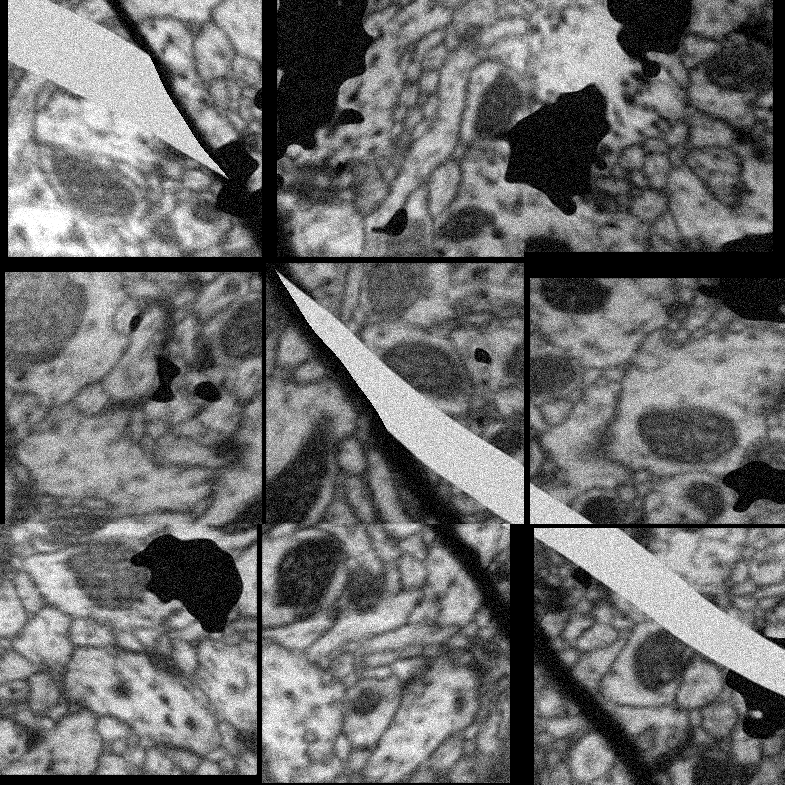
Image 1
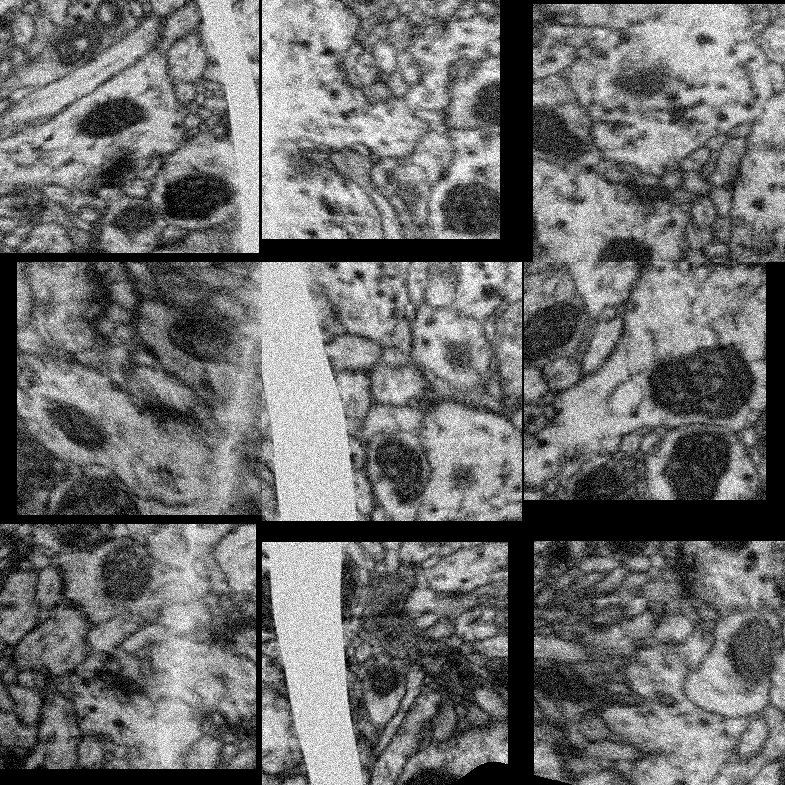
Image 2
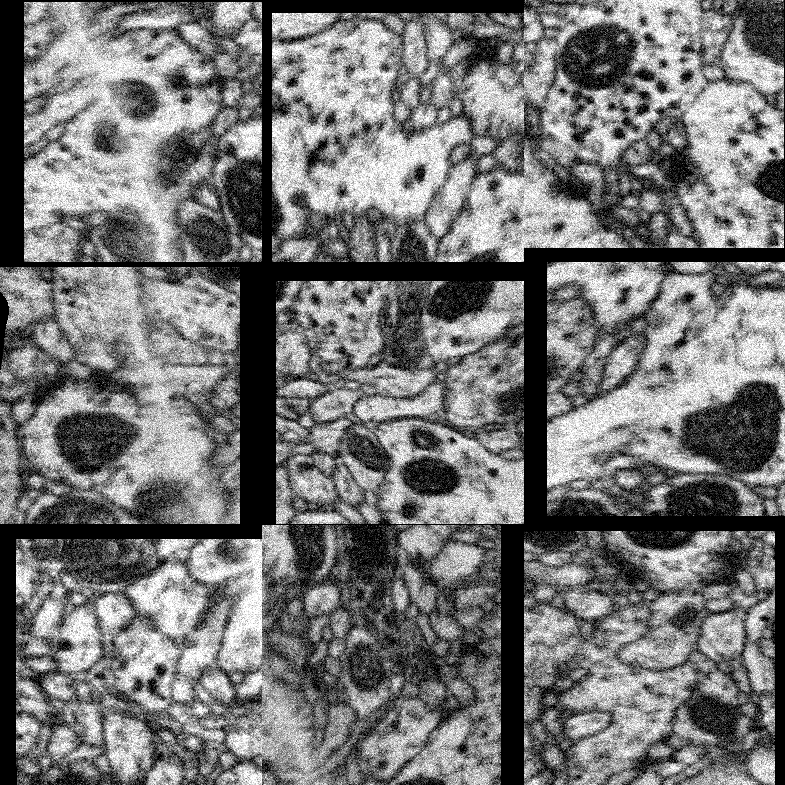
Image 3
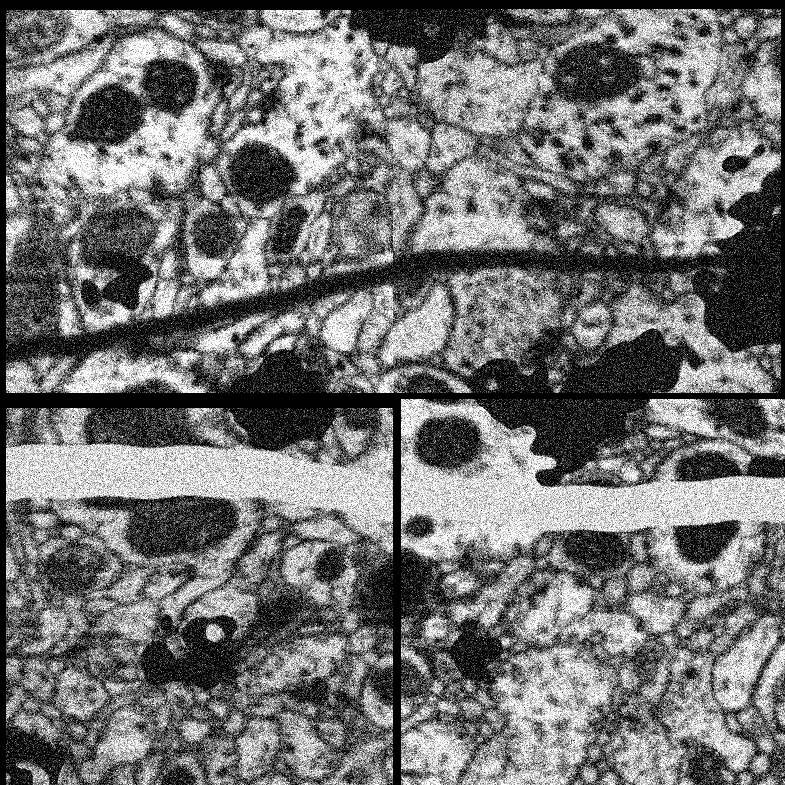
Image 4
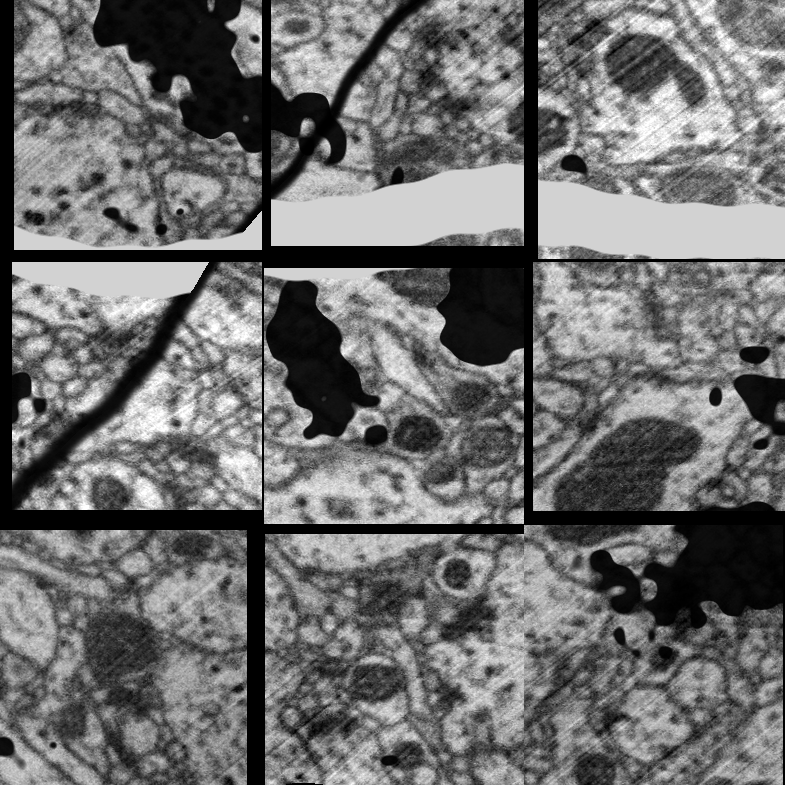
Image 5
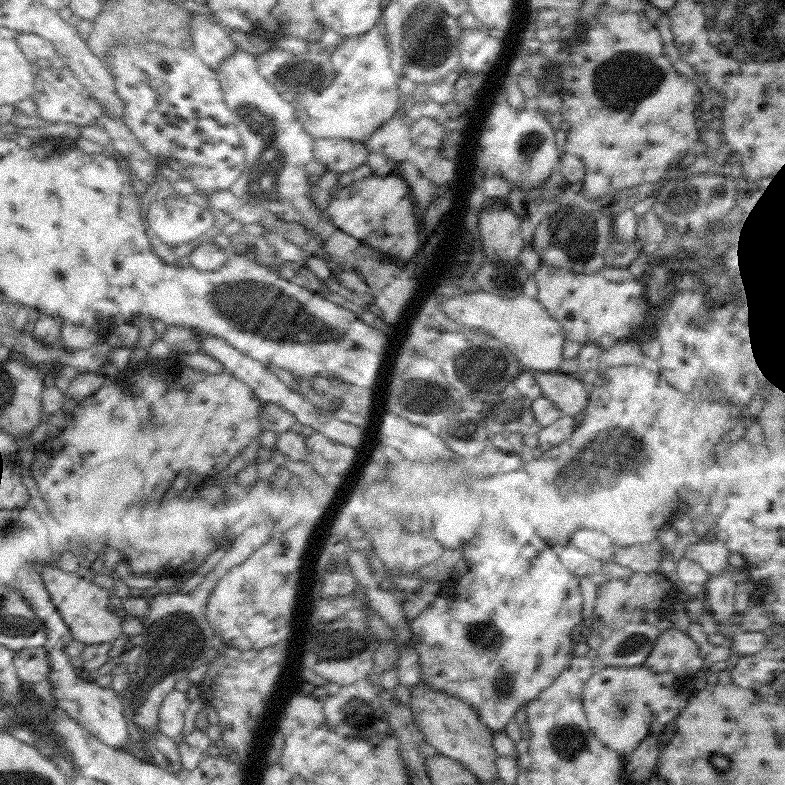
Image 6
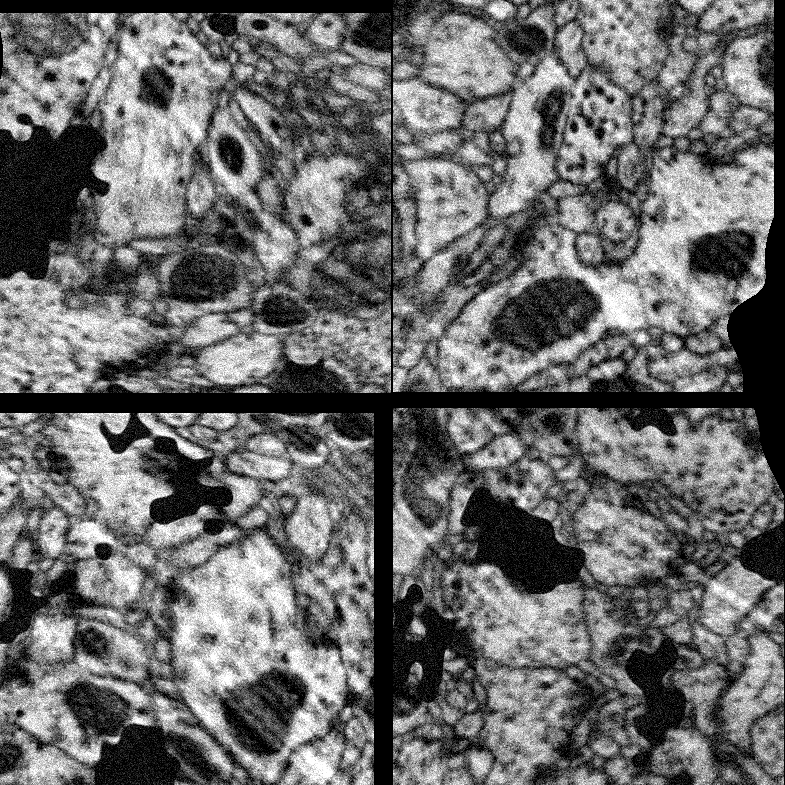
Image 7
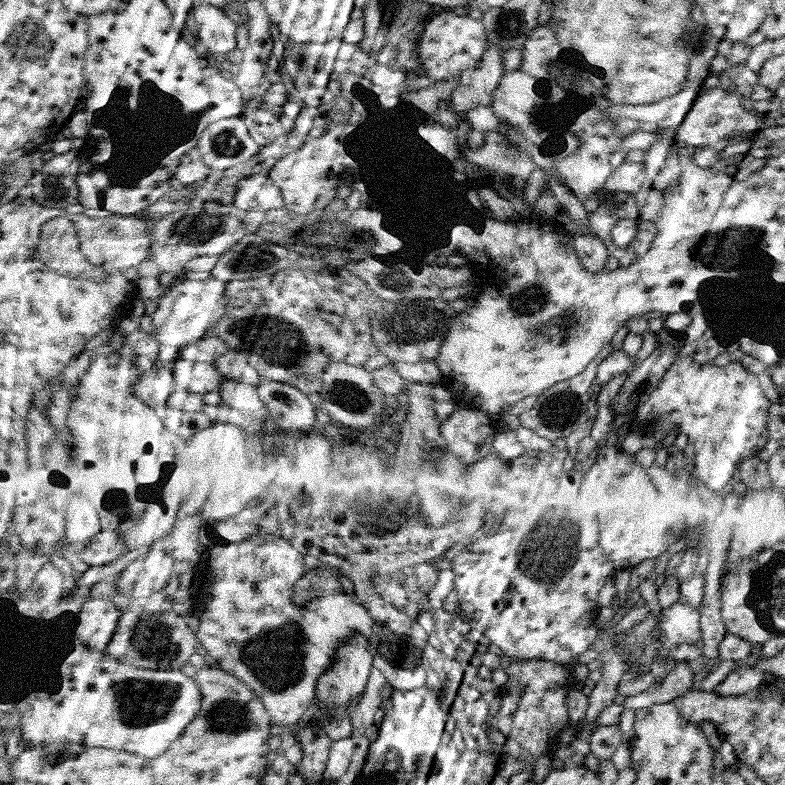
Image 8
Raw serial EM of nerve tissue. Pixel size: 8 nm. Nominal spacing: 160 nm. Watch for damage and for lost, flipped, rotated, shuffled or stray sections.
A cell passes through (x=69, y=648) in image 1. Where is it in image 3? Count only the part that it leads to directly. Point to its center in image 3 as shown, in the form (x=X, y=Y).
(x=143, y=665)

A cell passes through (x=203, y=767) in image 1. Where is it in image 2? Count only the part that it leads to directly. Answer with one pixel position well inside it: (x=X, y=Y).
(x=205, y=762)

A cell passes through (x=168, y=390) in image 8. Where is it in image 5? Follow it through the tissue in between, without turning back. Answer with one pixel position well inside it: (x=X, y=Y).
(x=551, y=396)

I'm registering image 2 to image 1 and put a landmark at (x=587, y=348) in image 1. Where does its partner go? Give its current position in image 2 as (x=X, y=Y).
(x=599, y=292)

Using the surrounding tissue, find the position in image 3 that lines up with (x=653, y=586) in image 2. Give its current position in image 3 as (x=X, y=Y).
(x=579, y=574)

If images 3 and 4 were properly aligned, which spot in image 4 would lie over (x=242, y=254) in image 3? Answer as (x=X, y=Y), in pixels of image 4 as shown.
(x=240, y=233)

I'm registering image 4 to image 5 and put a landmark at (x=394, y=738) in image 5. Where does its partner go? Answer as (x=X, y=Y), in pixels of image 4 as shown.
(x=382, y=740)

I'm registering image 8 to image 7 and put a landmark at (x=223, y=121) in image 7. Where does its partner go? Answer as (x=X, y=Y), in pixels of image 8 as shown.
(x=230, y=131)

